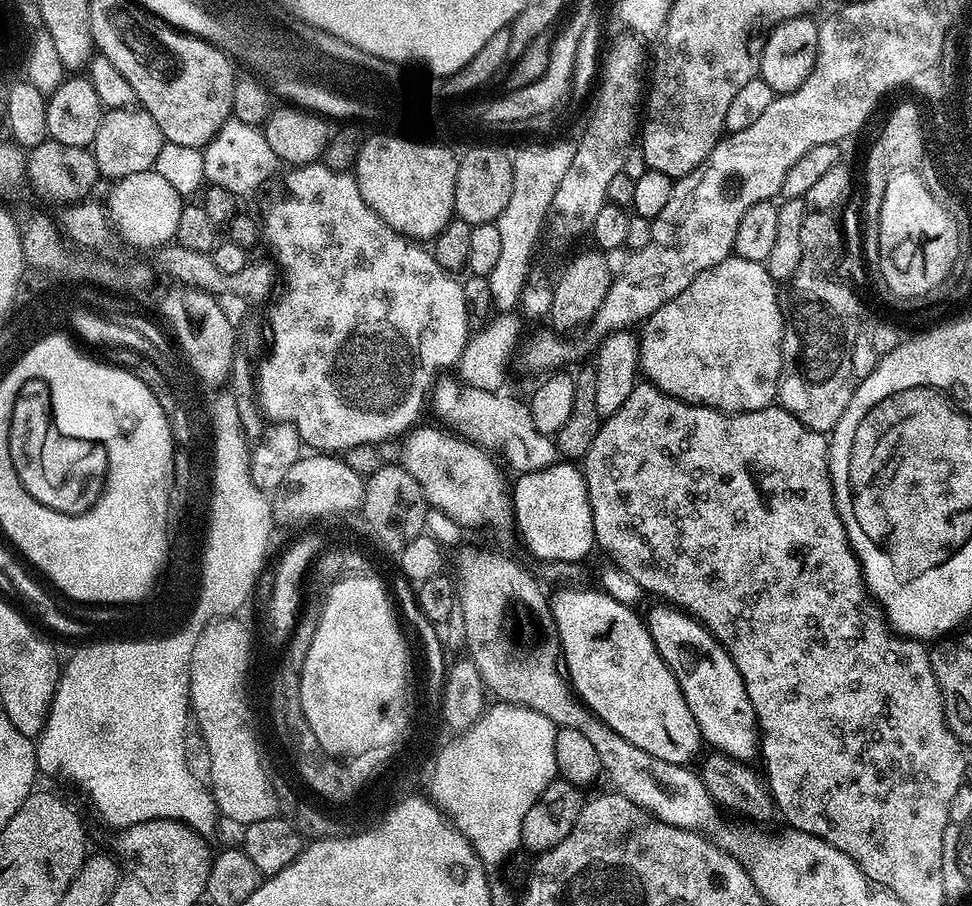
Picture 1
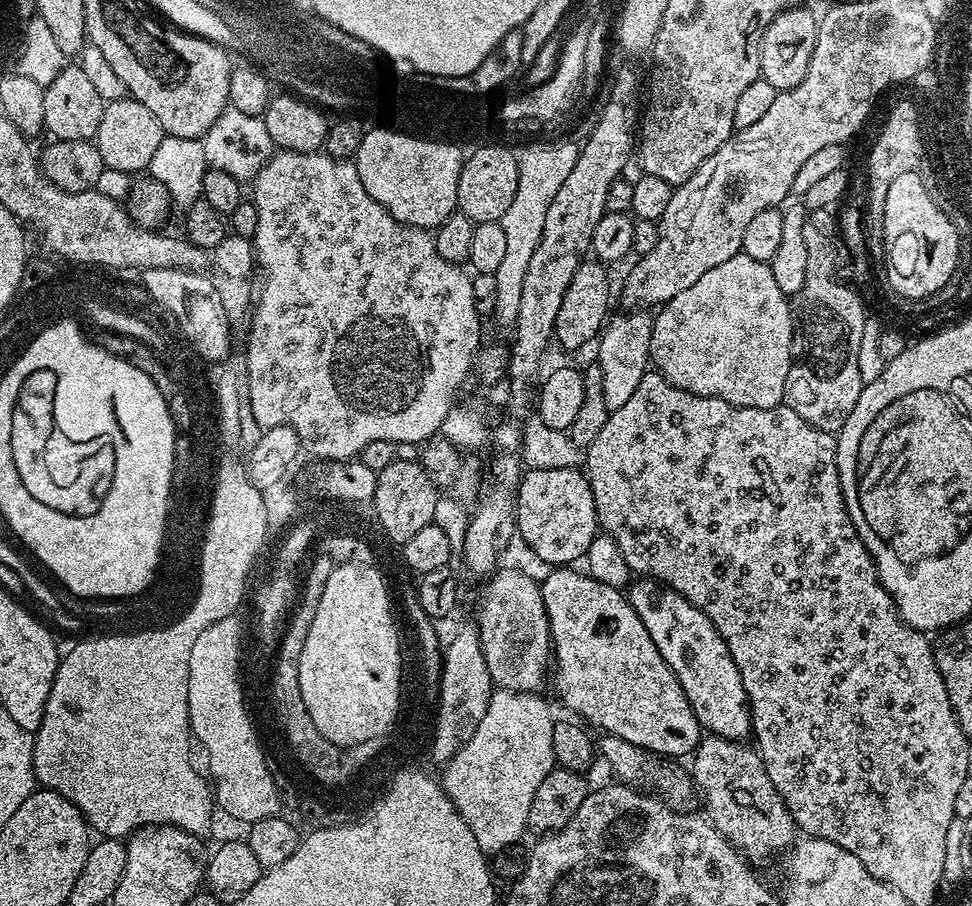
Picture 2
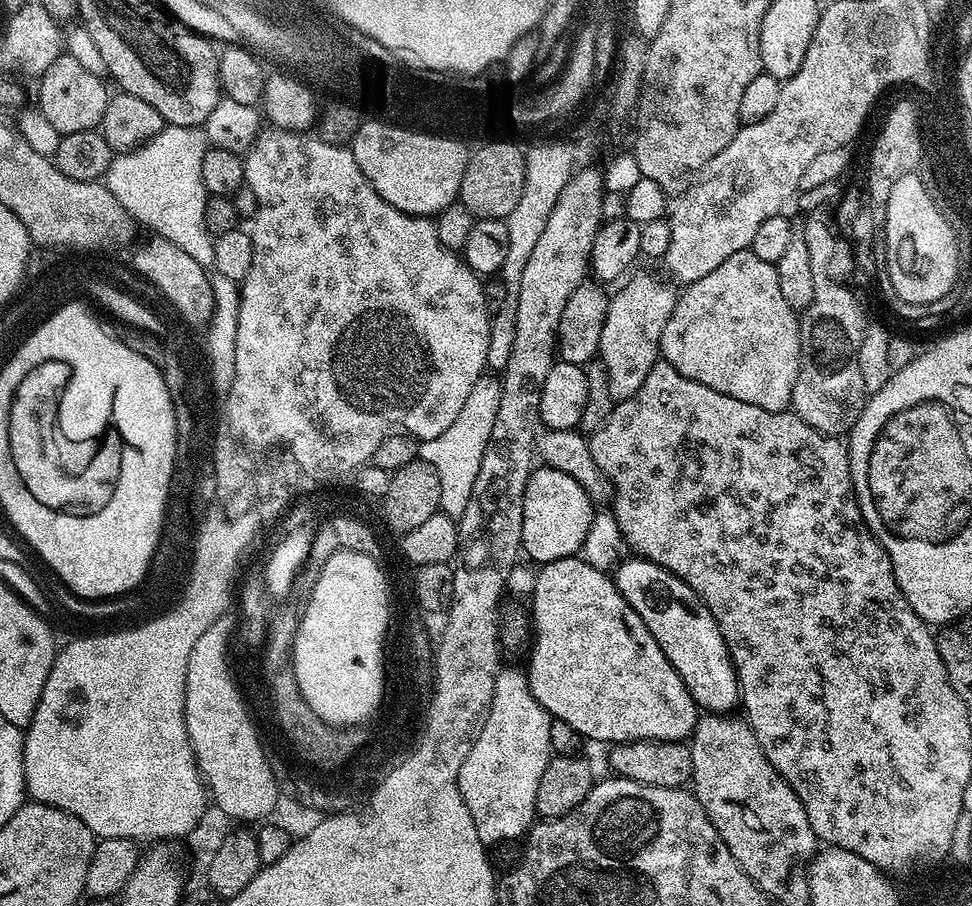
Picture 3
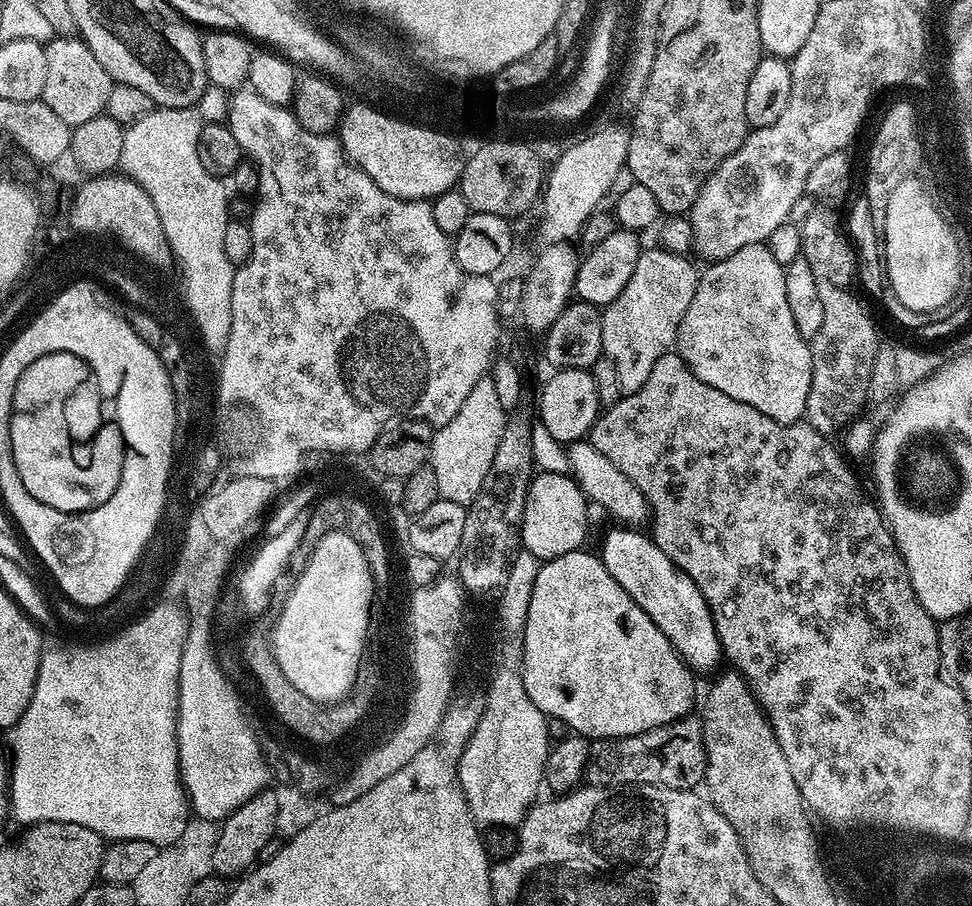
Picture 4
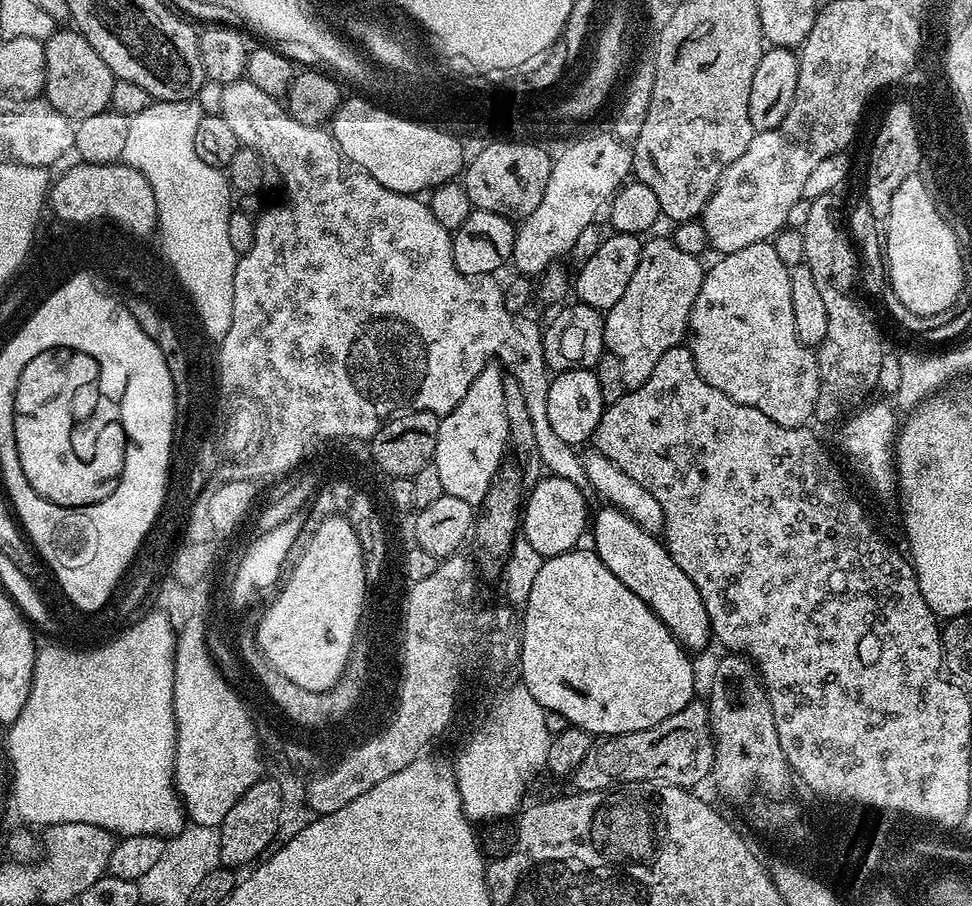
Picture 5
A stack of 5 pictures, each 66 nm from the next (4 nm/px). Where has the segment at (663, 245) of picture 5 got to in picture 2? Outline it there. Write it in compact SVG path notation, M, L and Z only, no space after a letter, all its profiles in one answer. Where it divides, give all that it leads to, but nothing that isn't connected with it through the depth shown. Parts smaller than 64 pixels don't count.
M628 310L625 316L613 315L598 337L600 349L597 350L595 359L602 366L602 395L610 410L630 402L638 382L642 382L644 373L649 371L648 350L652 341L653 317L644 312L647 311Z

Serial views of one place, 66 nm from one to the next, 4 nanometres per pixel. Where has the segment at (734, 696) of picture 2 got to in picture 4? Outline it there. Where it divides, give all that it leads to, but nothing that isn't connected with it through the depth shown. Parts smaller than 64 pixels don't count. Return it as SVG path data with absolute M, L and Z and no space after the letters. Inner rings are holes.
M616 526L606 536L606 546L602 551L602 559L606 570L630 594L630 598L642 610L646 610L650 622L662 630L670 642L670 646L680 655L681 660L692 669L693 673L715 673L722 664L720 639L714 626L712 611L708 609L706 598L694 586L694 582L658 546L651 537L633 530L628 526ZM717 667L717 668L716 668ZM716 668L716 669L715 669Z

